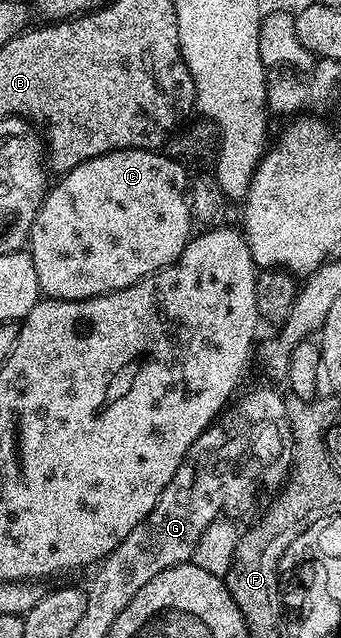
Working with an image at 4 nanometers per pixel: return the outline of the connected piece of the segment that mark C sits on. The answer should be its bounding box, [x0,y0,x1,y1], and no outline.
[30,148,194,300]

